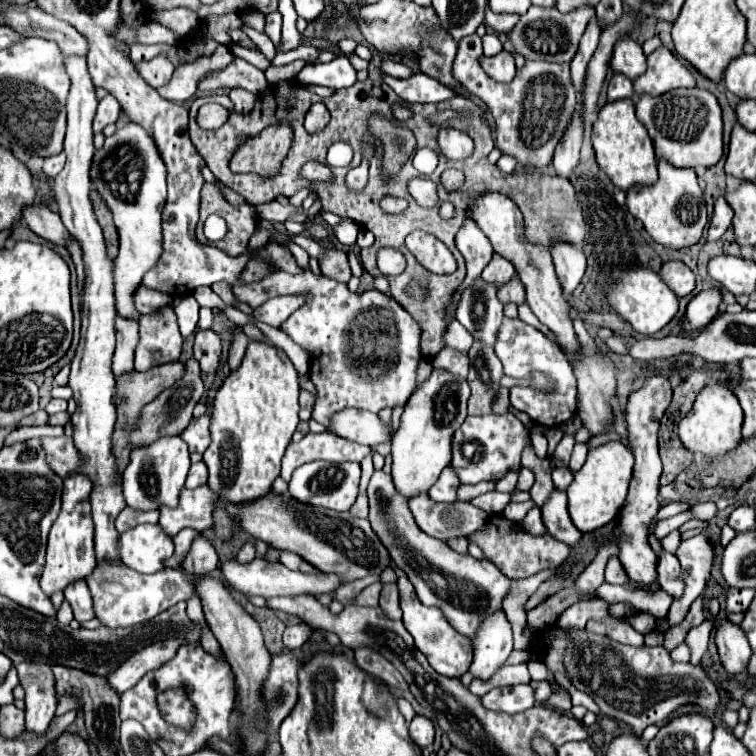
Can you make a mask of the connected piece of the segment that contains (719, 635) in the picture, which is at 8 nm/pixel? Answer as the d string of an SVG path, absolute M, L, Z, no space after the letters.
M722 622L716 630L716 646L720 654L720 662L726 672L730 674L746 674L748 672L748 660L750 660L750 644L738 628L738 624Z

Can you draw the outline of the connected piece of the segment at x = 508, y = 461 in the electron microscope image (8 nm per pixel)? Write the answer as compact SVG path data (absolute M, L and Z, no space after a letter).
M484 414L484 416L468 416L464 424L454 434L452 444L452 462L450 466L456 470L462 484L478 484L482 480L500 480L510 470L518 472L522 450L530 446L530 436L524 424L514 414Z

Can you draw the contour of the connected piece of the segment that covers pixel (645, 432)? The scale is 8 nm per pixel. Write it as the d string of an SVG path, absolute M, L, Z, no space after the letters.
M654 376L650 378L640 390L630 394L628 406L626 406L626 424L628 424L628 440L630 450L634 454L634 474L630 482L630 492L626 498L626 504L620 510L618 518L618 538L616 544L620 548L618 560L622 562L628 578L640 584L652 584L656 582L656 554L648 544L648 528L660 510L660 498L658 498L658 478L662 474L662 462L658 456L658 428L660 418L666 412L668 404L672 400L672 386L666 378Z

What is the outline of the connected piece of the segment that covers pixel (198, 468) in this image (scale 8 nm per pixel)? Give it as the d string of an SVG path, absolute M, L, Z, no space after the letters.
M200 460L200 462L196 462L196 464L190 466L186 488L196 488L200 484L206 484L206 478L208 478L208 470L206 470L206 464Z

